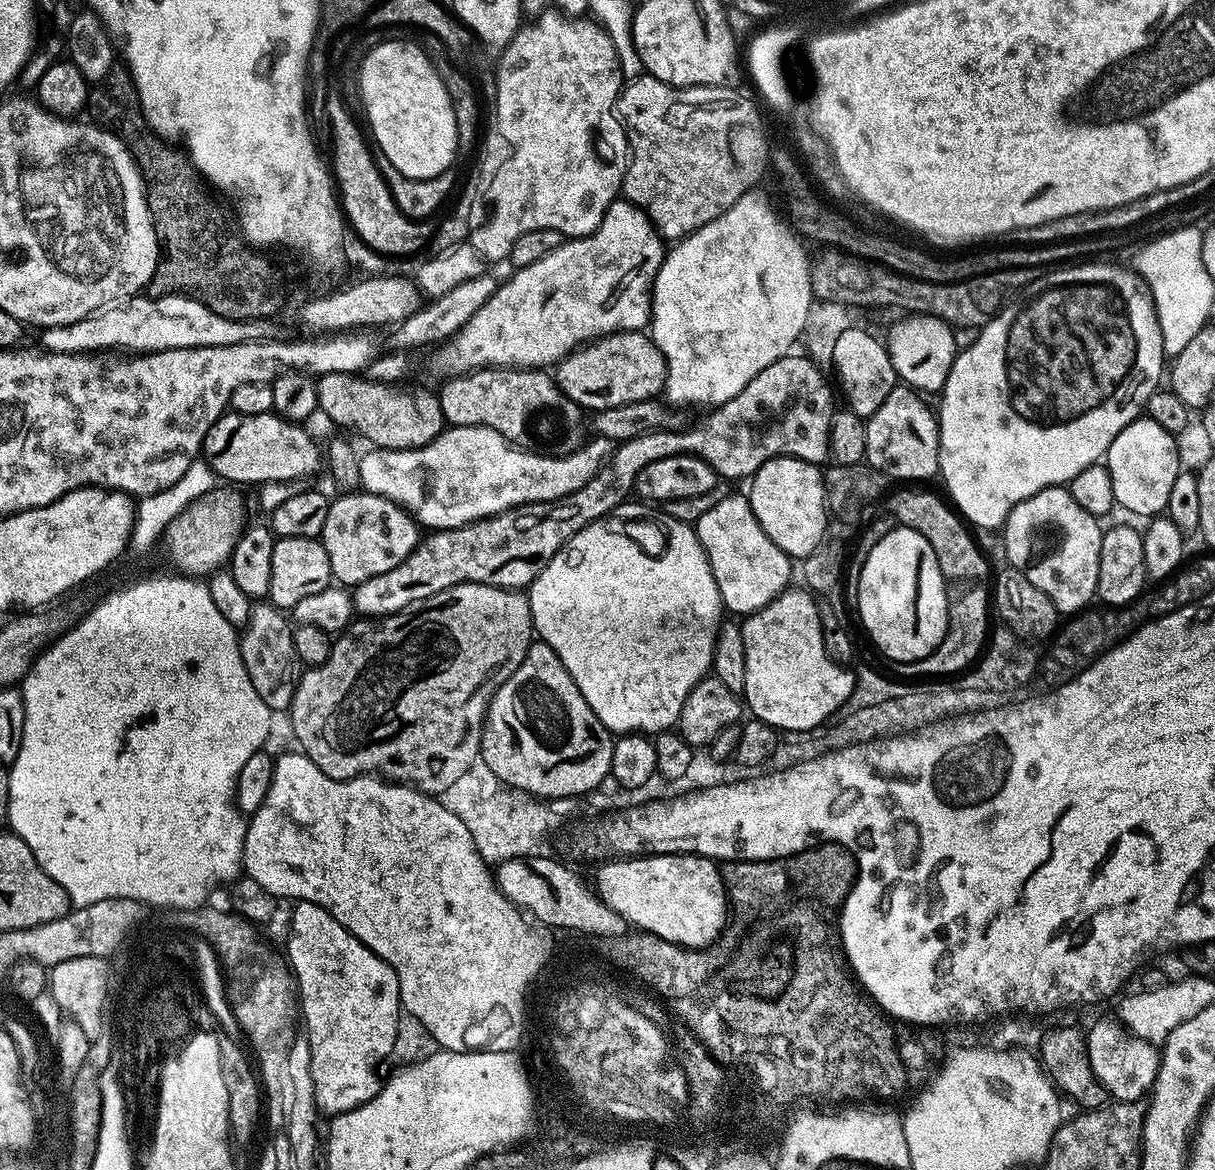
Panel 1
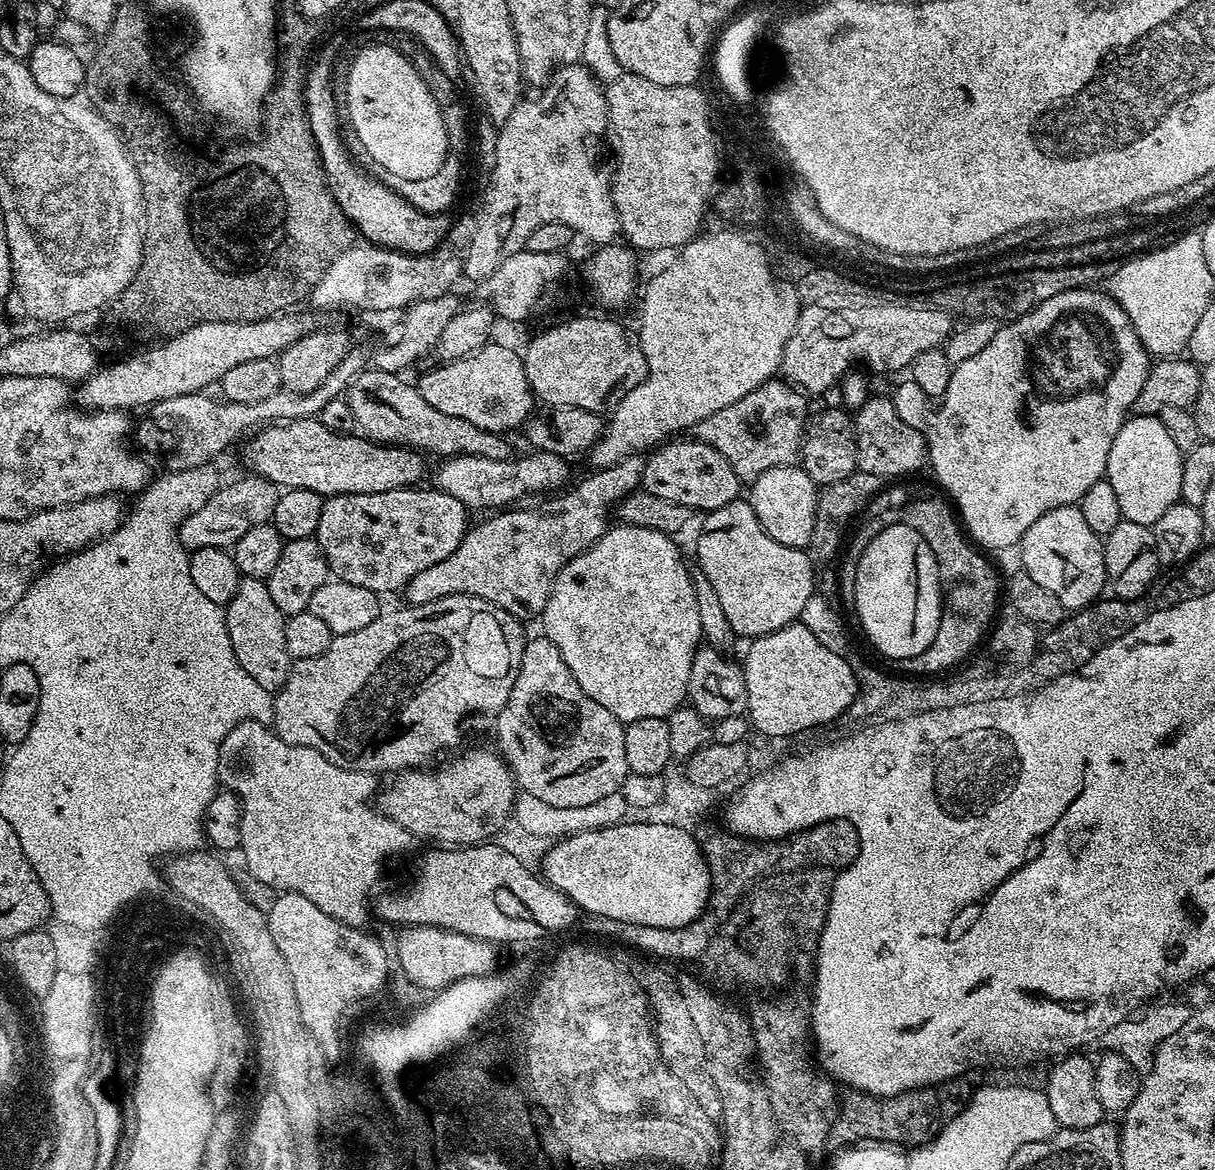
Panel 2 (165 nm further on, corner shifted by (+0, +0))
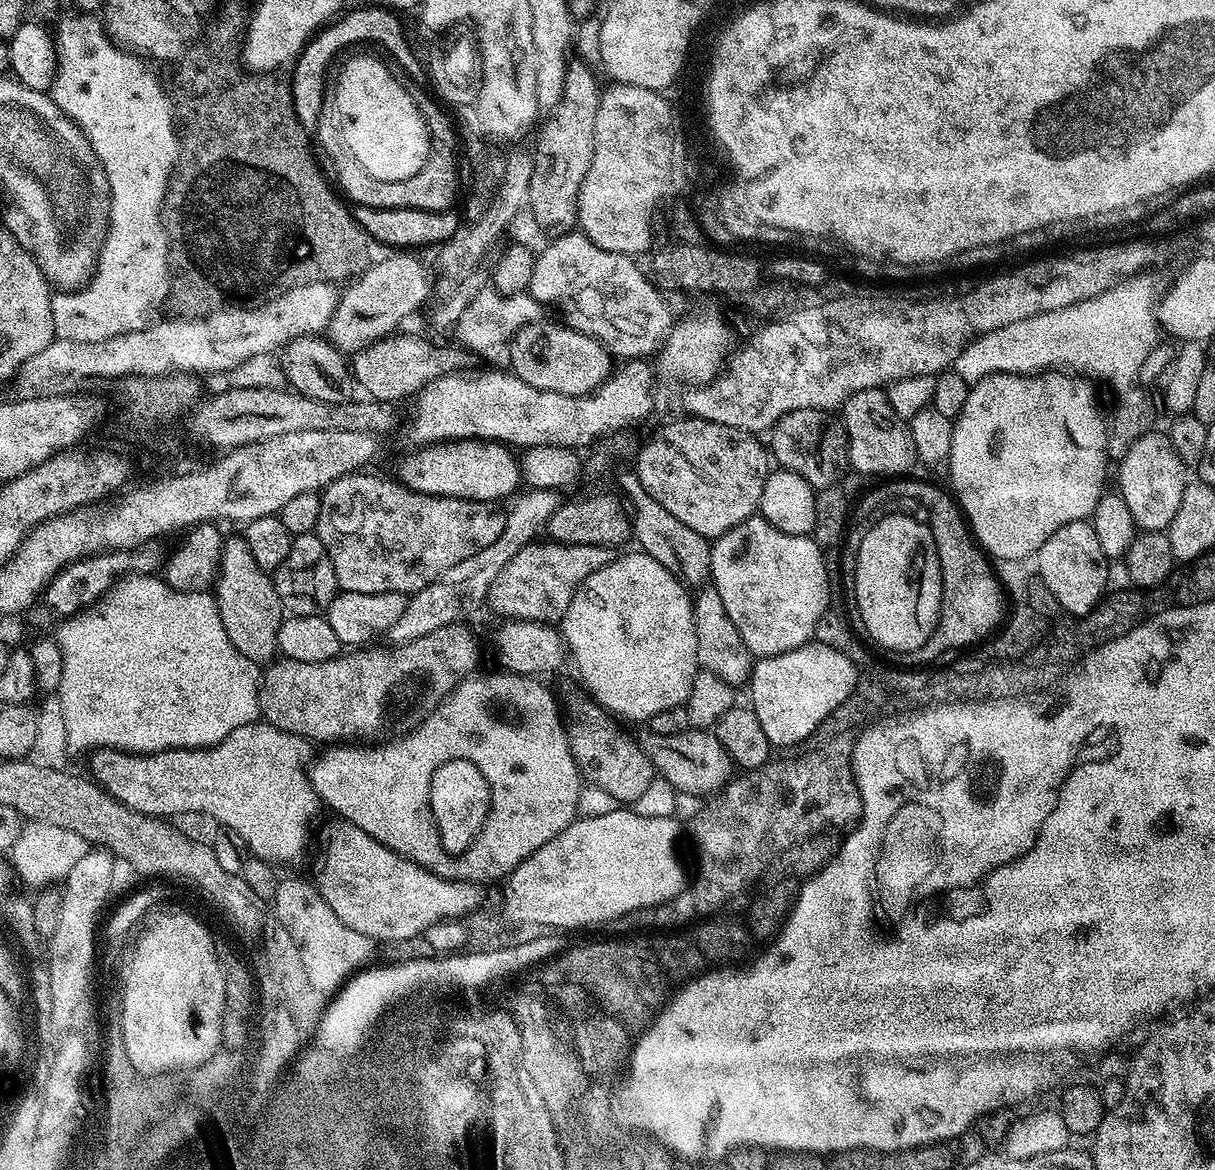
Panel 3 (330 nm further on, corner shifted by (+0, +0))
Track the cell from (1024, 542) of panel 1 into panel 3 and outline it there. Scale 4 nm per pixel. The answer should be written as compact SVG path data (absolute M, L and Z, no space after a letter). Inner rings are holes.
M1088 520L1070 522L1062 526L1041 546L1038 553L1038 575L1050 586L1050 594L1058 598L1061 609L1069 617L1083 618L1101 603L1108 584L1109 557L1098 546L1098 534L1094 534Z

